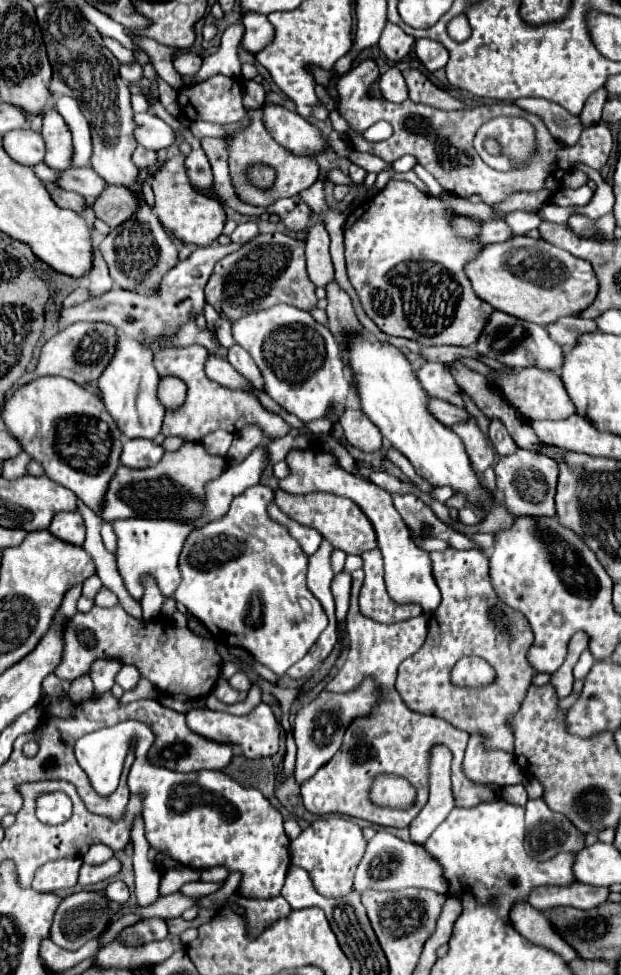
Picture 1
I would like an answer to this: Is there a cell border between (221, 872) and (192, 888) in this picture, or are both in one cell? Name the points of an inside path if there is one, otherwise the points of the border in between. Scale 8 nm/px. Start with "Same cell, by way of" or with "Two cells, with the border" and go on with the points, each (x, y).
Two cells, with the border (200, 880), (205, 882), (224, 883)

